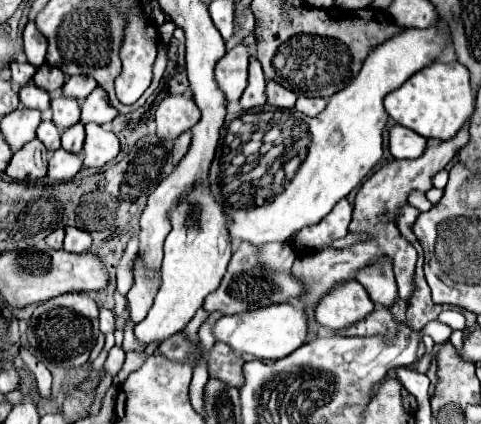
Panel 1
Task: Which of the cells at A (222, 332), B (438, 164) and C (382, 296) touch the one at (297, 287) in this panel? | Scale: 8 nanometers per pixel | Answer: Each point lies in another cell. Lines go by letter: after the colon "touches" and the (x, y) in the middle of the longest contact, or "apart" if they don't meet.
A: touches (260, 308)
B: touches (302, 281)
C: apart

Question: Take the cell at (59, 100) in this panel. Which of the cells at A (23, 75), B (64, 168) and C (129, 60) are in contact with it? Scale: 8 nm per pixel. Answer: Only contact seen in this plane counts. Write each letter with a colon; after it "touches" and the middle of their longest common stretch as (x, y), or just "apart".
A: apart
B: apart
C: apart

